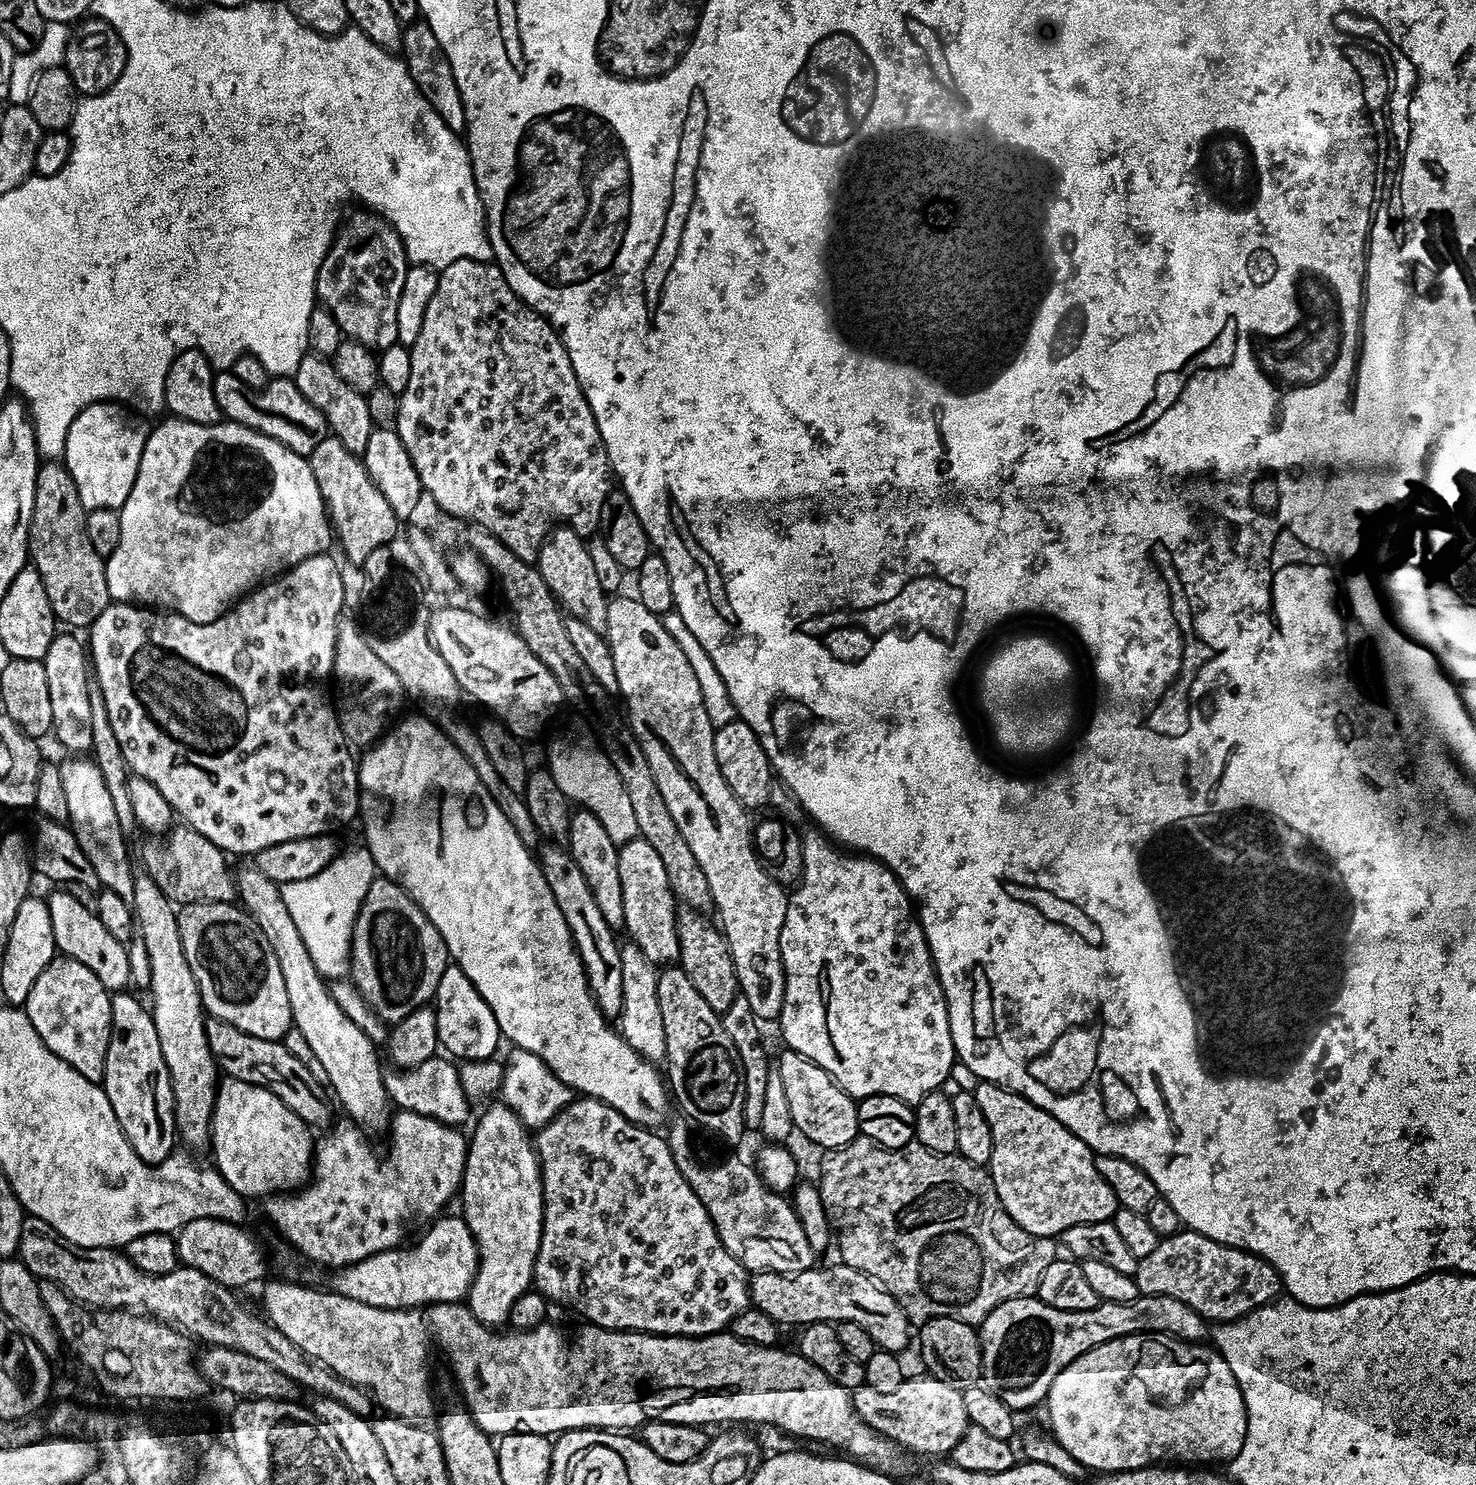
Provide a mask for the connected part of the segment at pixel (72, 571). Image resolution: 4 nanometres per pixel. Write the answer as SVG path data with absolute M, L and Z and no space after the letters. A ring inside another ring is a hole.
M44 462L40 465L36 475L34 510L28 531L28 550L31 567L38 570L42 586L46 586L46 598L50 598L50 606L57 621L72 630L91 629L98 614L108 608L112 595L106 586L105 557L100 556L90 543L90 537L86 534L86 509L82 506L82 498L78 498L78 486L74 486L74 478L63 463Z

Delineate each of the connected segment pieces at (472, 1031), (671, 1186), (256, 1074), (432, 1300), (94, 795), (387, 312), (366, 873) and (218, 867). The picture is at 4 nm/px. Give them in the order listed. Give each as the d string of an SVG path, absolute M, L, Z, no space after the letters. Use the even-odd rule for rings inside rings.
M449 966L438 981L434 997L436 1025L438 1026L439 1047L457 1061L491 1060L497 1055L496 1047L502 1044L500 1027L494 1018L494 1010L486 1006L486 998L474 990L474 982L462 974L462 970Z
M576 1098L535 1133L534 1147L540 1158L540 1173L544 1179L544 1229L540 1257L536 1259L534 1284L549 1301L569 1304L574 1311L585 1316L583 1319L587 1323L596 1324L599 1328L615 1328L618 1332L650 1332L654 1336L712 1336L725 1331L738 1318L738 1314L748 1309L749 1269L740 1264L738 1258L726 1250L726 1246L722 1246L706 1206L702 1206L698 1194L690 1190L690 1182L682 1178L682 1170L678 1170L678 1162L674 1162L674 1154L663 1135L630 1122L618 1114L618 1110L600 1100Z
M215 1018L206 1023L206 1038L210 1042L210 1050L219 1071L225 1077L238 1078L242 1082L250 1082L270 1090L275 1096L282 1098L282 1102L286 1102L286 1106L290 1106L290 1110L294 1110L294 1114L298 1114L298 1118L302 1118L309 1126L328 1126L333 1123L334 1104L330 1099L329 1089L320 1084L318 1078L314 1078L314 1074L310 1074L310 1070L306 1070L306 1066L302 1066L302 1062L298 1062L294 1054L290 1054L290 1050L286 1050L283 1042L254 1038L254 1034L246 1034L230 1026L230 1022Z
M448 1215L437 1219L431 1225L433 1228L413 1248L404 1249L404 1246L397 1246L390 1250L382 1250L362 1262L339 1269L333 1275L336 1277L330 1284L331 1291L348 1296L354 1302L362 1302L366 1306L379 1308L423 1309L433 1304L455 1304L463 1301L468 1295L472 1279L476 1276L476 1268L480 1265L480 1251L476 1248L476 1239L473 1238L470 1226L464 1221L463 1215Z
M68 758L60 764L62 790L66 794L66 803L70 805L68 820L82 854L90 858L94 874L100 888L118 894L125 902L131 901L134 894L134 869L128 861L128 850L124 846L126 834L118 826L118 817L114 815L114 801L110 799L110 790L102 782L98 766L88 758Z
M356 211L360 212L339 225L336 239L318 270L315 299L334 314L347 339L382 350L398 343L398 298L410 265L402 238L392 225L375 212Z
M367 847L352 848L336 857L330 866L318 870L314 878L302 878L302 882L286 882L280 885L282 902L286 902L286 910L290 910L290 918L294 918L294 926L298 926L298 934L302 934L302 942L306 942L306 951L310 959L320 971L325 981L343 980L349 975L352 966L352 931L358 910L366 898L366 890L370 890L370 882L375 880L378 869L374 858Z
M176 826L167 833L159 844L159 839L152 838L141 850L144 859L143 871L154 880L158 890L177 905L203 904L205 900L219 904L231 904L237 899L236 877L233 869L228 869L226 853L214 842L202 838L194 829L187 826Z

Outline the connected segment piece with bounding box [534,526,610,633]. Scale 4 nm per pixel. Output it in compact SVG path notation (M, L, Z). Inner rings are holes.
M567 526L553 527L534 563L539 568L556 603L568 616L578 618L578 622L586 622L586 626L590 626L593 630L607 633L606 614L610 596L598 583L594 561L590 559L590 550L585 537L579 536L573 528Z

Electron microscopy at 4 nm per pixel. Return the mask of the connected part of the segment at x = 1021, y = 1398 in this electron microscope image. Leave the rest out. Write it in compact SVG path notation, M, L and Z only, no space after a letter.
M1154 1294L1134 1298L1134 1302L1106 1302L1101 1300L1094 1310L1054 1310L1054 1306L1046 1306L1036 1296L1019 1296L1013 1300L1002 1302L985 1320L978 1325L980 1333L980 1349L982 1350L982 1383L990 1389L1006 1406L1013 1410L1032 1408L1036 1403L1043 1401L1048 1395L1054 1378L1070 1362L1074 1362L1082 1354L1094 1350L1094 1346L1102 1346L1102 1342L1110 1342L1114 1338L1127 1336L1143 1336L1145 1334L1163 1334L1172 1336L1176 1340L1200 1342L1209 1335L1210 1324L1198 1310L1190 1310L1186 1302L1178 1302L1178 1298L1170 1298L1166 1294Z

